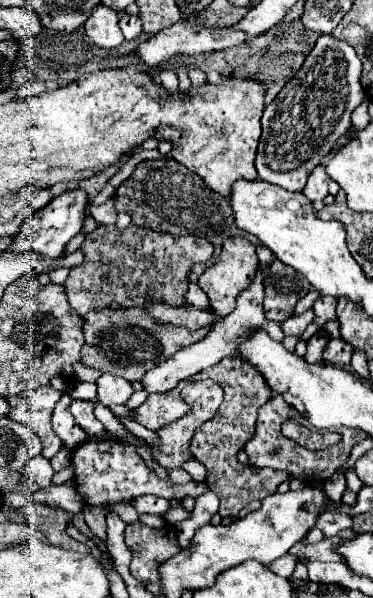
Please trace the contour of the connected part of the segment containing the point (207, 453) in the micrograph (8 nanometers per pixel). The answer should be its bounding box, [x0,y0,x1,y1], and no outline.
[191,357,287,517]

